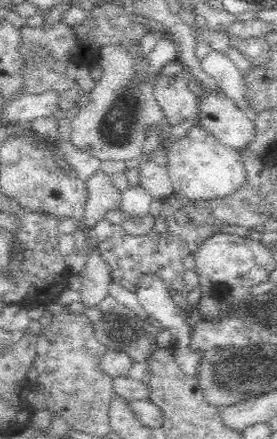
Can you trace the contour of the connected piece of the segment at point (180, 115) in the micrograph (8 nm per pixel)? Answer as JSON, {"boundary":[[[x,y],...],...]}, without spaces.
{"boundary":[[[186,73],[156,75],[153,96],[170,127],[199,118],[199,97],[188,88],[189,81],[190,77]]]}

